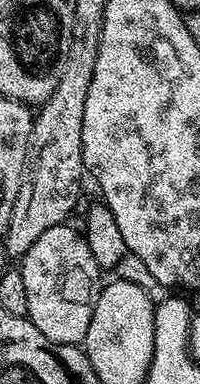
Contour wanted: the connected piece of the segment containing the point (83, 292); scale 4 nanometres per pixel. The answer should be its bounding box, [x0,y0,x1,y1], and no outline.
[18,224,102,346]

